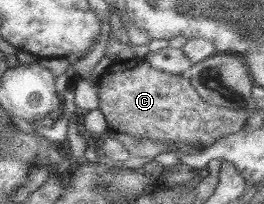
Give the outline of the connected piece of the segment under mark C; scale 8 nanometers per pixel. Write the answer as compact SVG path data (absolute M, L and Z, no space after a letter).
M135 59L109 65L100 75L100 80L101 86L97 89L97 108L103 114L107 129L126 133L134 138L145 137L162 144L173 142L177 143L178 149L183 149L186 144L207 148L213 141L222 136L240 132L247 118L244 110L229 110L228 108L224 109L206 104L188 83L188 78L185 75L158 71L152 66Z

